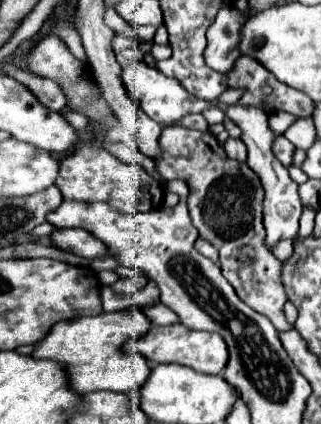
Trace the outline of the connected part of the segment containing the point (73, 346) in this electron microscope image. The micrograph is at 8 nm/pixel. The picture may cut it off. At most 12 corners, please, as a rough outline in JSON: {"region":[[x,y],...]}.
{"region":[[143,308],[53,326],[33,356],[65,362],[79,394],[139,390],[151,366],[125,344]]}

